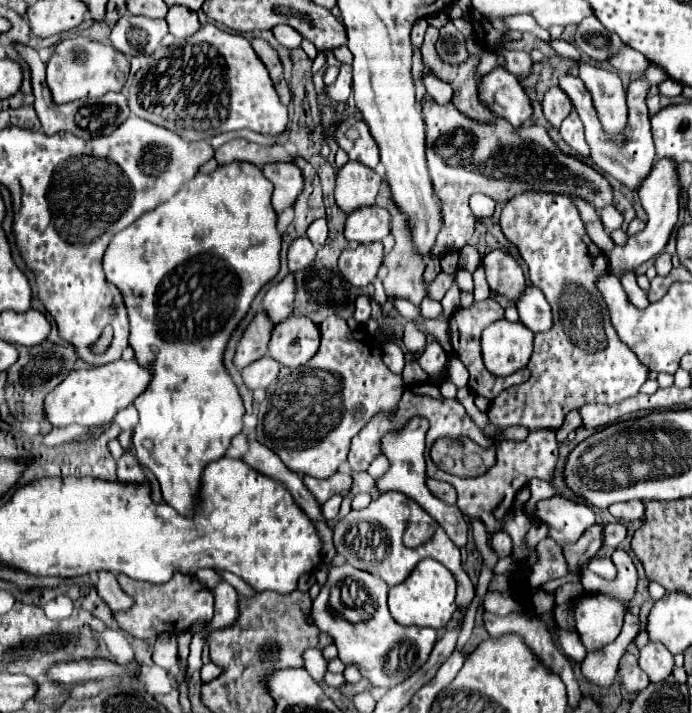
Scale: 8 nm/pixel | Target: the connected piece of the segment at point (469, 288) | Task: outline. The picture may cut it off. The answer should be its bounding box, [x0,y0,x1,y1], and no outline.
[457,269,474,292]

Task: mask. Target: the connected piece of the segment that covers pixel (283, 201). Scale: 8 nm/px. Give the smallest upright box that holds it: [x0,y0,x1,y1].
[263,162,303,212]

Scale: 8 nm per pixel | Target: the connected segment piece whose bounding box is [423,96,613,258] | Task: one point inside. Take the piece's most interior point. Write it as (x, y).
(464, 156)

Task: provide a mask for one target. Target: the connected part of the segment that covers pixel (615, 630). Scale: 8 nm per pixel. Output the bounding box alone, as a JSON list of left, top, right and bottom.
[573,592,625,652]

